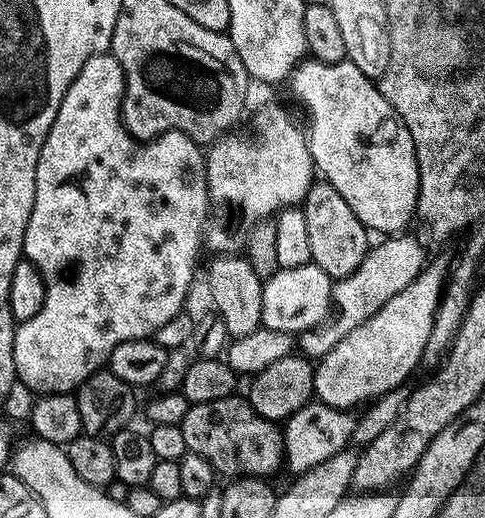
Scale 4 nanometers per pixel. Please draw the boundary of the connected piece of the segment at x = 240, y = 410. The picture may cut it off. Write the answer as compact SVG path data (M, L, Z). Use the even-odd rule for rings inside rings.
M233 396L214 400L213 402L197 402L189 405L186 416L180 421L182 436L186 436L186 444L189 451L202 456L211 464L217 475L229 474L229 479L238 478L262 478L267 479L268 474L275 472L279 466L283 467L286 462L284 448L284 432L277 423L270 421L252 408L251 401L247 397Z

